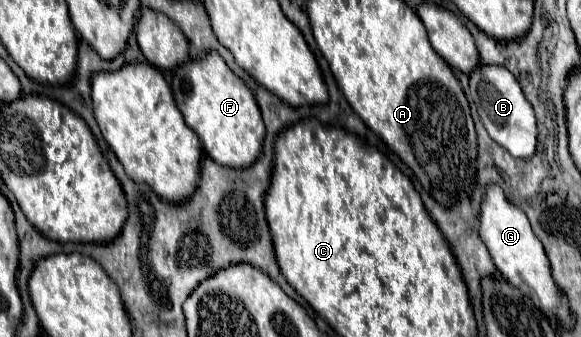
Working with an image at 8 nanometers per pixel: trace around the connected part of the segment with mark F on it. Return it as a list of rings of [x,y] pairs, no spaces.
[[[219,55],[183,63],[173,71],[173,95],[185,123],[199,135],[205,153],[225,167],[251,167],[261,153],[265,125],[249,87],[225,65]]]

